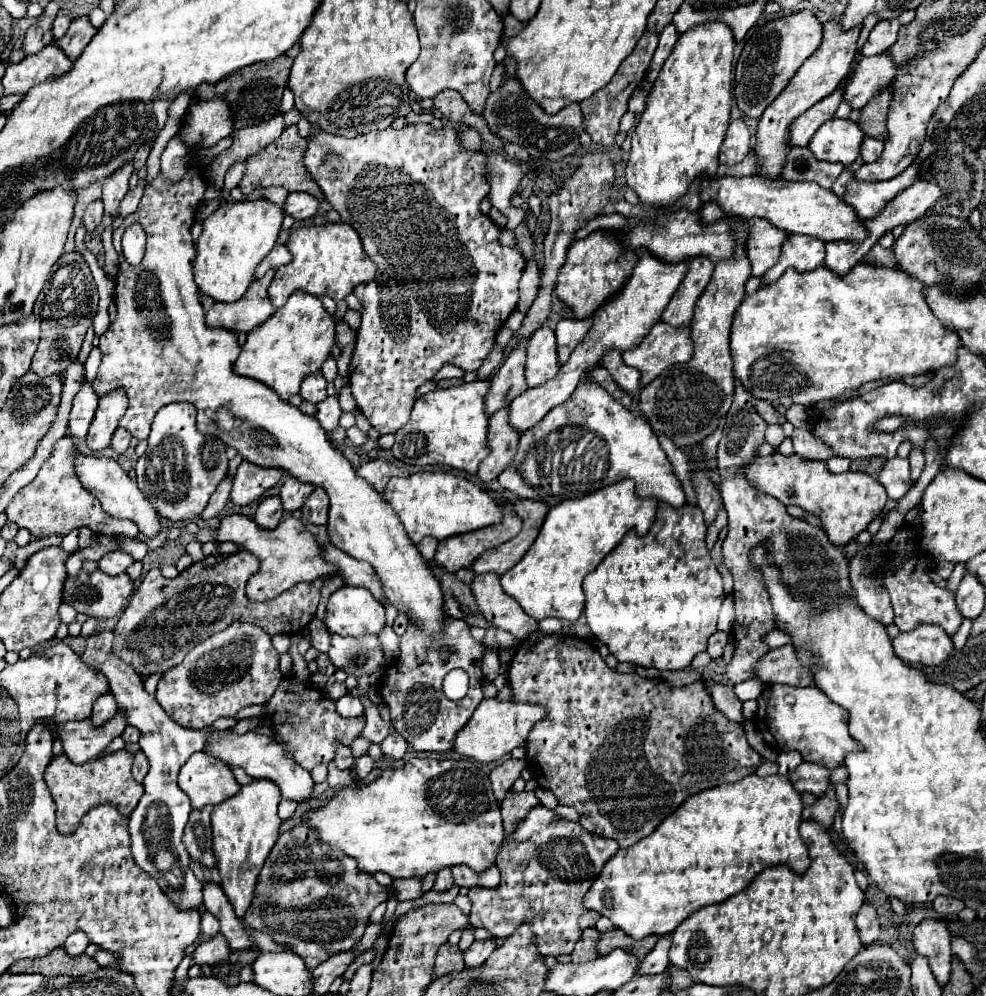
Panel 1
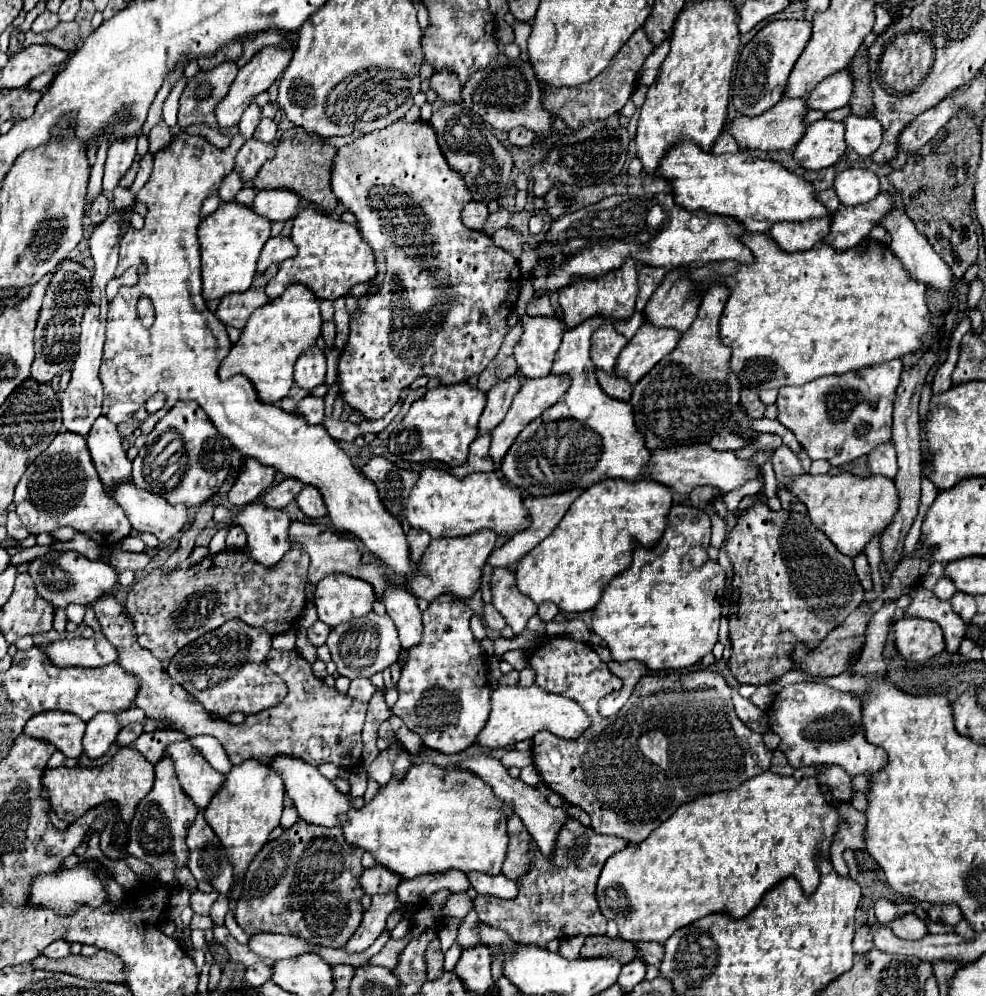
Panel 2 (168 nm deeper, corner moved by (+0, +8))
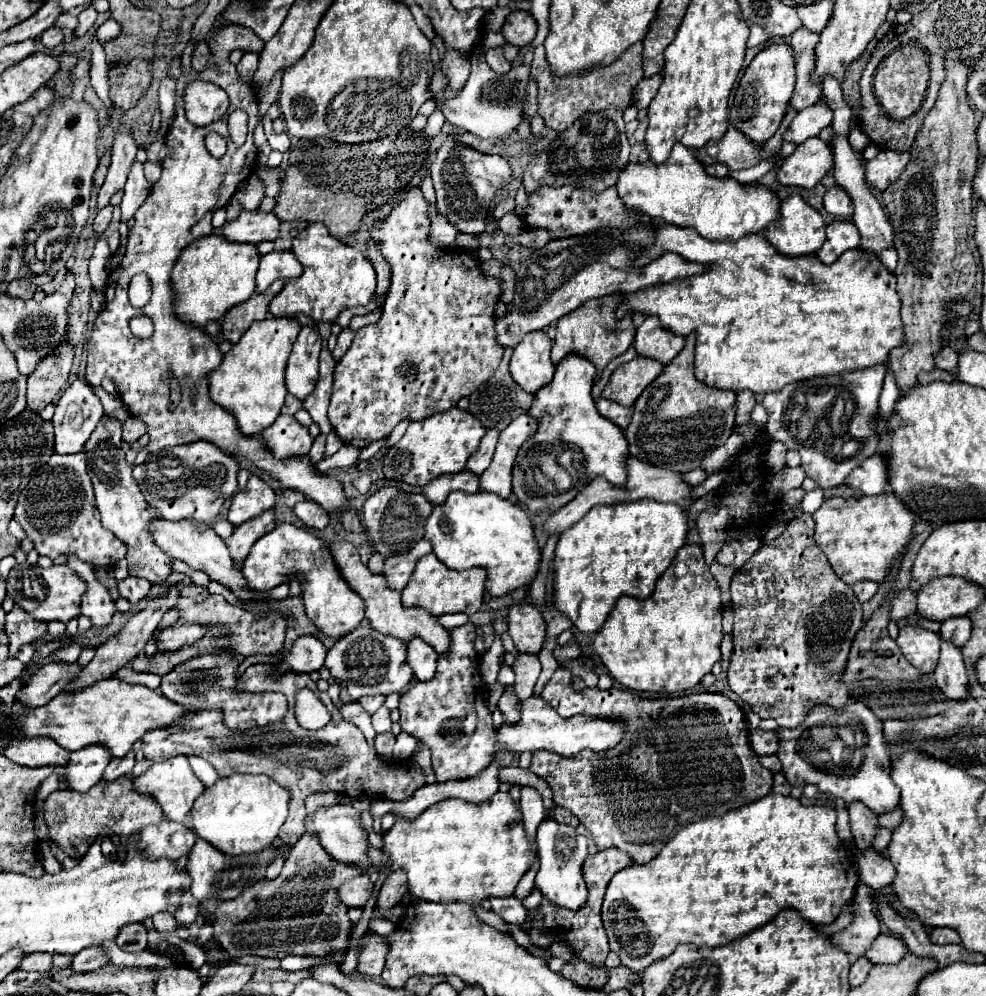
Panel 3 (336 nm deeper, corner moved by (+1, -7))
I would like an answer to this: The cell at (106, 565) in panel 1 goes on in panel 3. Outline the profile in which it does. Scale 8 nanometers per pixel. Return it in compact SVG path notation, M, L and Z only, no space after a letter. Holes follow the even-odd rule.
M132 576L118 582L120 596L126 598L130 604L136 604L136 602L148 598L150 588L152 588L152 584L148 584L148 580L140 580L140 578L132 578Z

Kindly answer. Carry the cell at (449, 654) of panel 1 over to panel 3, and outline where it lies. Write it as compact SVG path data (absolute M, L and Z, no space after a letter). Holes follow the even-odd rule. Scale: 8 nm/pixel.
M472 622L450 630L452 646L448 654L440 656L438 670L432 682L414 680L400 696L400 726L412 734L420 744L432 750L432 768L436 782L466 780L480 774L494 758L496 732L492 728L492 714L486 706L486 684L478 672L478 658L474 652L476 626Z

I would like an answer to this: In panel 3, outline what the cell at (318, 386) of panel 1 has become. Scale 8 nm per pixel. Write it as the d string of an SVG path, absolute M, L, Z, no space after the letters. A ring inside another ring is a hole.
M302 326L286 364L286 388L300 400L304 400L316 386L320 346L322 338L318 330L314 326Z

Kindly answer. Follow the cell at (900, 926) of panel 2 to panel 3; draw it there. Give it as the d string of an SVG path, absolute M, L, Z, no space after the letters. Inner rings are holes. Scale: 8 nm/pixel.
M880 934L872 946L866 950L866 958L872 962L872 964L896 964L904 958L904 952L906 952L906 944L896 938L896 936L888 936L888 934Z

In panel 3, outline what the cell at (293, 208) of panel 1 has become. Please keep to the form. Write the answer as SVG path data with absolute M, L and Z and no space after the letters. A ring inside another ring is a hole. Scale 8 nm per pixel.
M242 212L236 220L230 220L222 226L220 234L228 242L248 242L256 244L262 240L276 240L278 238L280 220L274 214L266 212Z

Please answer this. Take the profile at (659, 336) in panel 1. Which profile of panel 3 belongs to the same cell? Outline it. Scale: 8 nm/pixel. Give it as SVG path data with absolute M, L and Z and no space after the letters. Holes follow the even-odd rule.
M636 356L612 372L610 382L602 390L602 396L622 406L632 406L642 390L662 372L662 368L664 366L656 364L656 360Z

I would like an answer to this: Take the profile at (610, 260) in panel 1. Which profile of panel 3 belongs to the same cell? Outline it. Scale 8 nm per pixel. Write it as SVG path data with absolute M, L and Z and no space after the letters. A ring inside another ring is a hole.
M604 296L604 298L588 300L580 308L576 308L568 316L564 316L564 320L558 320L558 330L556 330L556 338L554 338L554 346L552 346L552 362L560 364L568 356L568 352L580 354L594 364L597 370L595 379L599 379L606 364L610 360L614 360L616 356L624 354L634 342L632 316L628 314L620 322L614 316L618 304L620 304L620 296Z

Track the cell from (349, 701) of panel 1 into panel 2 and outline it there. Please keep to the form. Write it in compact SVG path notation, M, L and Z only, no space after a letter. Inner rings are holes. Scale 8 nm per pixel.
M353 679L351 681L351 687L347 691L347 695L351 699L357 699L357 701L369 701L371 695L375 693L375 685L369 681L369 679Z

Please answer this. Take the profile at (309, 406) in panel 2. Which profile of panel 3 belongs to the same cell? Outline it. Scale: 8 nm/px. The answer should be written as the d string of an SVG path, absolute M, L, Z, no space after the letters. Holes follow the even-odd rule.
M280 414L276 422L262 432L262 438L264 438L264 446L278 460L306 456L312 446L308 428L298 424L294 416L284 416L284 414Z

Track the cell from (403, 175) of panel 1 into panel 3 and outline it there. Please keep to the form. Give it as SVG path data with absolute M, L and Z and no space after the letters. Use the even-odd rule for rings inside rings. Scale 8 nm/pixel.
M414 188L410 192L398 192L396 196L396 204L392 208L392 212L388 214L388 218L382 222L382 224L376 224L374 230L370 232L372 240L378 242L378 250L386 256L386 260L390 262L392 266L392 290L384 302L384 310L382 310L382 318L372 324L372 326L364 326L360 328L356 334L354 334L354 342L350 346L350 350L342 356L342 360L336 364L336 370L334 370L334 388L332 388L332 400L330 400L330 408L328 408L328 418L334 426L334 432L338 434L338 438L344 442L344 444L352 444L356 448L362 448L370 442L376 442L376 440L382 440L382 438L388 438L390 432L396 428L398 422L402 420L424 420L436 412L444 412L444 410L450 410L452 406L458 404L460 398L468 398L484 380L488 380L488 376L492 376L492 372L498 368L500 364L500 356L504 352L504 348L500 348L496 344L496 332L494 332L494 324L496 324L496 318L494 318L494 308L496 308L496 302L500 300L500 280L496 278L486 278L482 276L480 272L480 266L478 266L478 260L468 254L466 250L462 248L456 248L454 252L448 252L448 250L442 250L442 248L436 248L430 240L428 240L428 232L430 232L430 218L426 214L428 210L428 202L426 198L422 196L420 188Z

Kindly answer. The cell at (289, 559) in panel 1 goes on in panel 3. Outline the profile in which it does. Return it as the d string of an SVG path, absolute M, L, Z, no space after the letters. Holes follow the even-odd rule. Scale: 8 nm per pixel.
M332 542L330 544L332 556L340 568L340 572L344 574L346 582L350 584L350 588L364 600L366 604L366 620L370 622L370 626L382 634L394 636L402 642L410 642L412 638L422 638L426 644L430 644L438 654L446 654L450 648L450 630L446 630L436 616L432 616L430 612L424 612L422 608L404 608L400 604L400 592L390 590L384 584L384 576L380 574L372 574L366 564L362 564L358 550L348 544L348 542Z

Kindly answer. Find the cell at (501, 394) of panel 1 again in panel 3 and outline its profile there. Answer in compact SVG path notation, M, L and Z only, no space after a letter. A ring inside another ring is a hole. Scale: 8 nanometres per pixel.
M488 430L486 436L482 438L480 442L480 448L474 456L468 458L466 462L466 470L470 470L472 474L480 476L492 462L492 456L494 456L494 448L496 448L496 442L498 442L498 432L496 430Z

